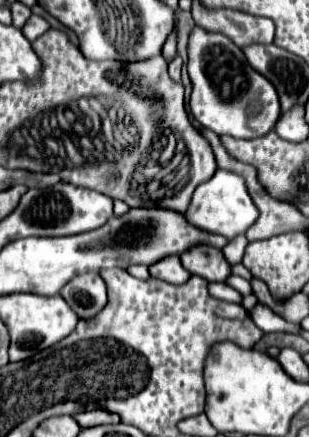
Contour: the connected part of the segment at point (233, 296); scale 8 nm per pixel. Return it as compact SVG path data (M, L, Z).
M209 283L209 293L221 301L229 301L229 303L241 303L243 297L233 289L229 287L227 283Z

